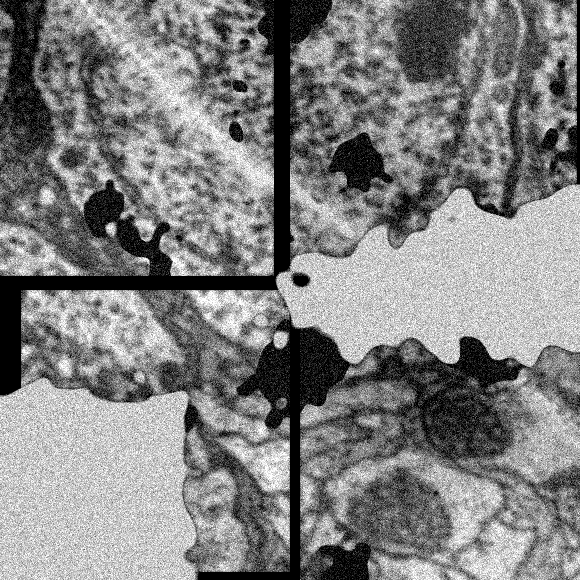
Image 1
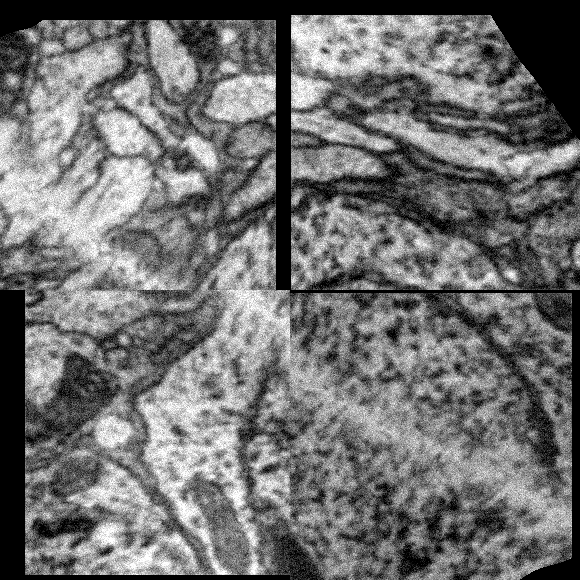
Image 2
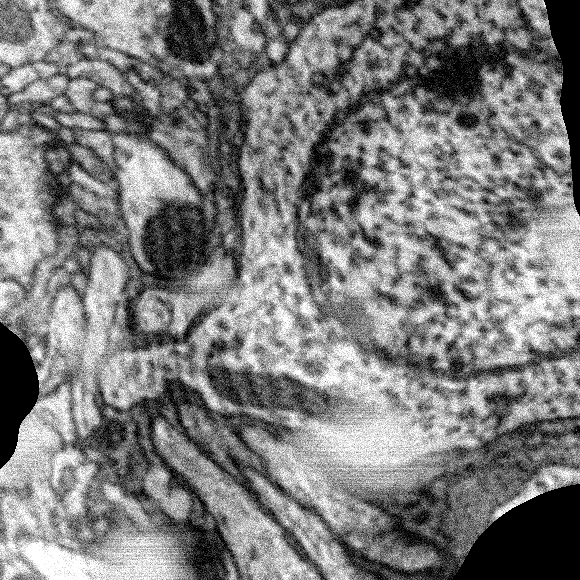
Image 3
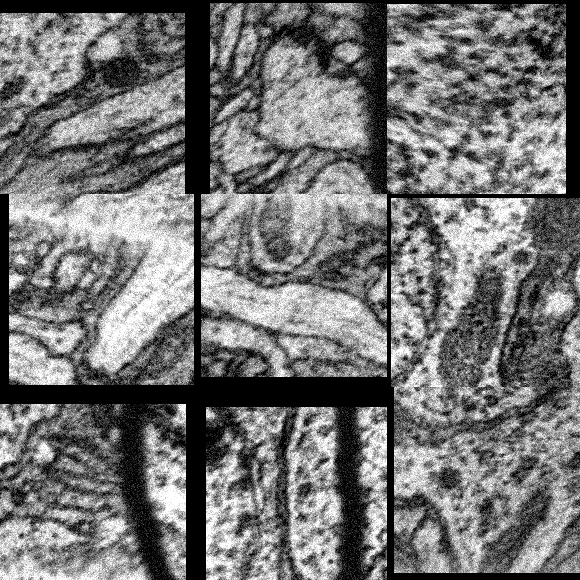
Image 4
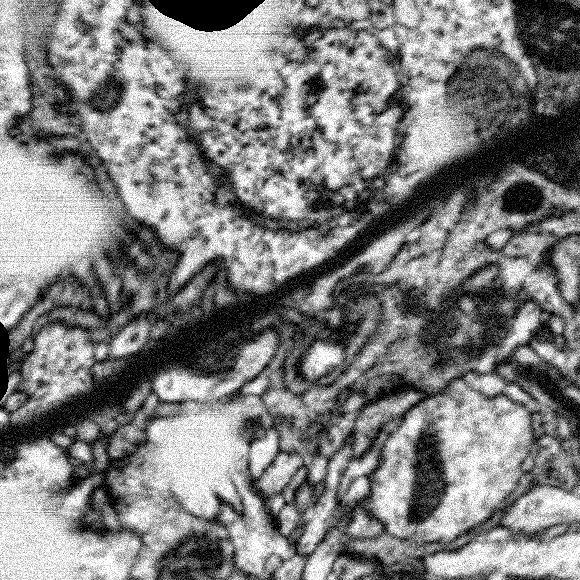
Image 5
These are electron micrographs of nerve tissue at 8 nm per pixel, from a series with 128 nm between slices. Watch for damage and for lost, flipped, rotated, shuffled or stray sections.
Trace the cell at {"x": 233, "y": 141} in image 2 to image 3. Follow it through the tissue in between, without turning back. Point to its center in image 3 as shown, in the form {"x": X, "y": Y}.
{"x": 218, "y": 443}

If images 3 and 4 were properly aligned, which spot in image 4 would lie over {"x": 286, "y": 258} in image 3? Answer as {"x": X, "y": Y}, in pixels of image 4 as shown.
{"x": 432, "y": 460}

